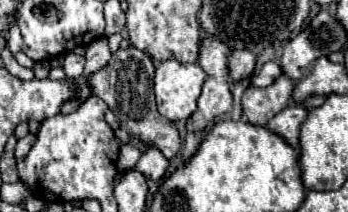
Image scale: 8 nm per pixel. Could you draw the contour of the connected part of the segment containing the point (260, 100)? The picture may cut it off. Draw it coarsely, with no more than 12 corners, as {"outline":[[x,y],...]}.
{"outline":[[285,76],[267,88],[247,88],[243,118],[253,126],[289,106],[293,82]]}

